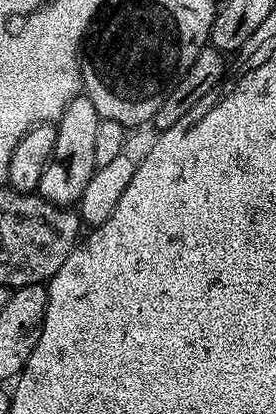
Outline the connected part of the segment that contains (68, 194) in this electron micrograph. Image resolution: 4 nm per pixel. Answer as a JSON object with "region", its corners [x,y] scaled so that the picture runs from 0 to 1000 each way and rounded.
{"region":[[[312,227],[279,229],[243,249],[199,300],[207,353],[192,353],[192,372],[163,401],[163,420],[149,420],[138,471],[217,498],[283,495],[297,461],[348,408],[348,326],[359,295],[351,256],[337,256]]]}

